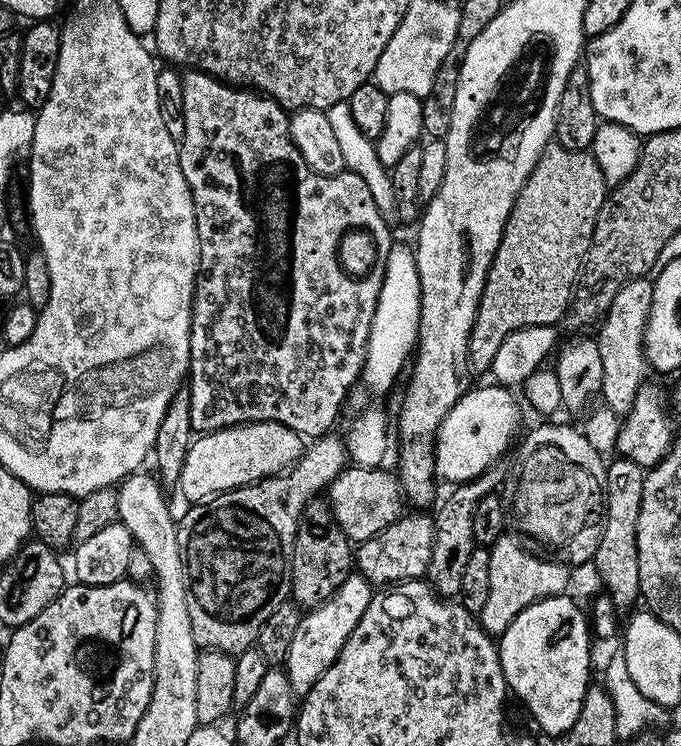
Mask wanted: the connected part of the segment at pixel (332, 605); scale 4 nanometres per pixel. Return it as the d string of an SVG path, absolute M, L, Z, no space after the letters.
M353 574L347 576L331 596L303 613L300 625L293 630L292 637L288 640L288 653L282 661L282 667L287 672L290 686L297 697L303 698L312 689L314 682L318 682L318 678L330 670L342 646L346 646L346 638L350 638L354 626L362 622L362 614L366 614L366 606L370 606L373 595L374 588L368 579Z

